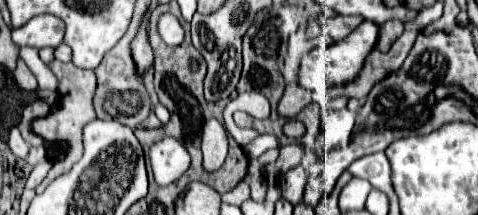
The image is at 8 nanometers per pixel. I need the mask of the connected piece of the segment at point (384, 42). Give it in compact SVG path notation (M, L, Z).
M388 20L379 26L376 48L381 52L388 52L392 42L404 32L404 24L400 20Z

